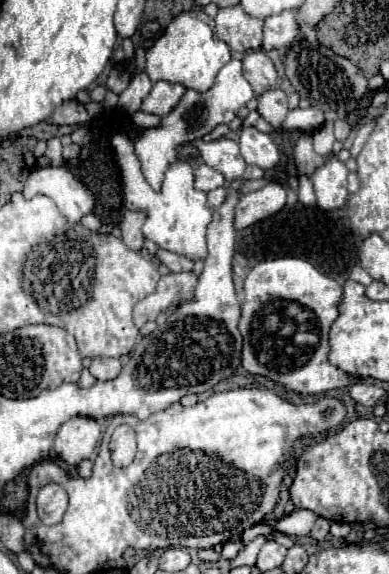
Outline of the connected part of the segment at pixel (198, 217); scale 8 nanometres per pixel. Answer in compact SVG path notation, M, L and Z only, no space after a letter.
M118 133L110 137L110 145L116 153L120 171L122 171L122 185L124 185L124 207L128 211L144 211L146 221L142 233L146 239L154 241L160 249L168 249L172 253L186 255L190 259L204 259L206 257L206 227L212 221L212 209L208 207L206 193L194 189L194 169L188 161L174 161L168 165L160 191L154 191L142 175L140 161L134 151L136 139Z

